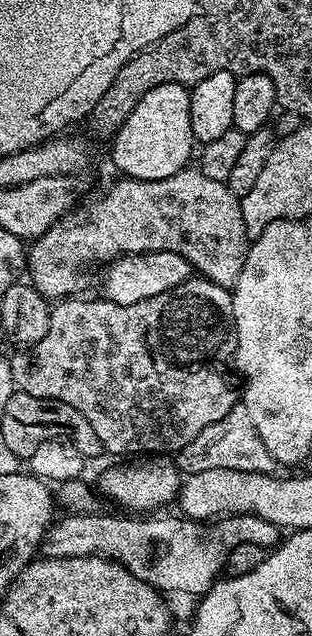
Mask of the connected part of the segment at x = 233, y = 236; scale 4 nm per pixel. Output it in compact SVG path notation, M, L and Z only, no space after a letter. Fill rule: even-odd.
M201 169L178 171L167 179L119 180L95 199L80 203L73 213L29 244L28 279L42 296L51 301L77 296L85 292L89 267L101 268L121 255L144 255L148 251L180 253L191 268L206 267L205 278L216 285L227 289L236 285L240 269L244 269L248 236L241 198L231 187L204 177Z

